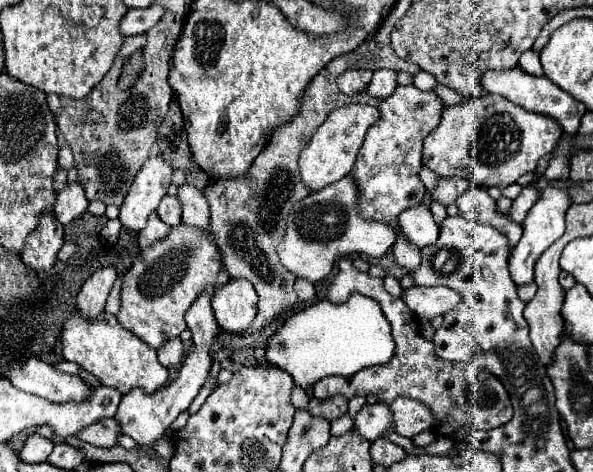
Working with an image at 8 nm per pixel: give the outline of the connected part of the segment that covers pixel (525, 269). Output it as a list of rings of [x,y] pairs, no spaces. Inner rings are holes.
[[[561,179],[557,181],[557,185],[553,185],[551,189],[545,189],[539,197],[539,201],[531,207],[531,211],[527,213],[525,221],[523,221],[523,237],[521,241],[517,243],[517,247],[511,251],[511,257],[509,257],[509,273],[511,273],[511,279],[515,281],[517,287],[523,287],[523,285],[529,285],[533,283],[533,267],[535,267],[535,261],[541,257],[541,253],[555,241],[563,235],[565,231],[565,211],[569,209],[571,201],[567,197],[567,181]]]

